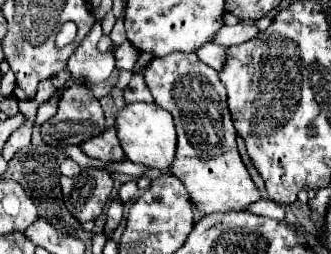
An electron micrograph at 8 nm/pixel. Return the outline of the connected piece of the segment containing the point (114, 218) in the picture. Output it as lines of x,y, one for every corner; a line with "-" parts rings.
117,193
117,195
113,197
109,209
107,209
107,225
105,225
105,231
107,231
107,233
115,231
117,225
121,223
121,219
123,219
123,203
121,203
121,197
119,197
119,193

